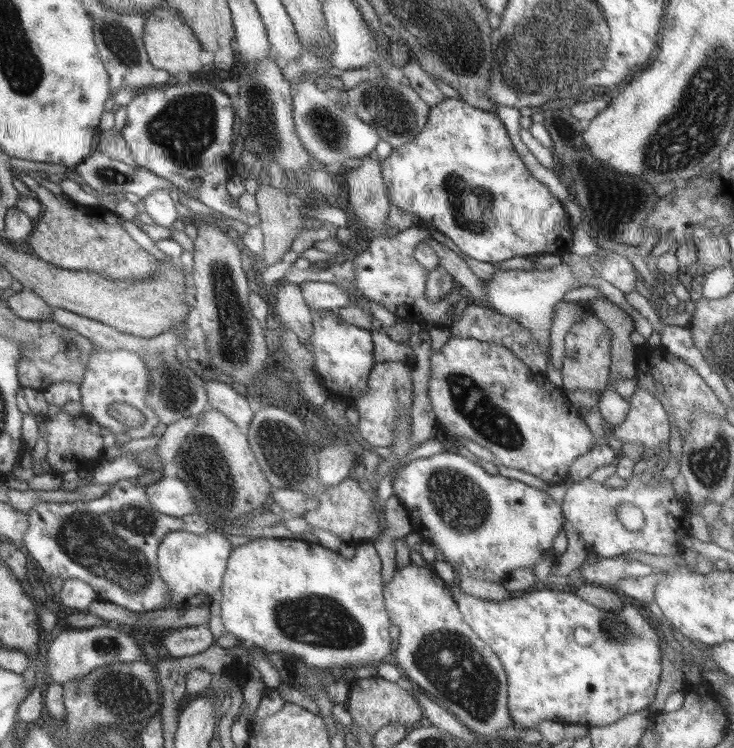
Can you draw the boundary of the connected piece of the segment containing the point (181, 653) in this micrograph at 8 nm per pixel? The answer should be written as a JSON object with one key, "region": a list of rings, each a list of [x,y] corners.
{"region":[[[207,622],[187,628],[175,628],[163,636],[163,646],[169,658],[187,658],[201,654],[209,646],[213,646],[213,636],[209,632]]]}

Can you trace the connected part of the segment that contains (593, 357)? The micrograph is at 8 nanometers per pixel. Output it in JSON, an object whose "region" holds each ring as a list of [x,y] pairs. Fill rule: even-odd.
{"region":[[[585,316],[581,322],[573,324],[565,334],[565,352],[563,352],[563,392],[573,390],[603,390],[609,382],[611,372],[611,332],[597,316]]]}

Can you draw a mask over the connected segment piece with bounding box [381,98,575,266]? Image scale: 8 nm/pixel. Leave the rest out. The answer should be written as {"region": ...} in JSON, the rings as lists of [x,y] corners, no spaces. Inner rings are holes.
{"region":[[[445,98],[431,106],[425,128],[381,162],[381,176],[393,208],[417,218],[421,228],[435,228],[475,262],[495,266],[521,256],[535,260],[535,256],[561,256],[569,252],[575,226],[573,218],[565,214],[557,198],[549,194],[549,188],[531,176],[503,122],[495,114],[473,108],[465,100]]]}

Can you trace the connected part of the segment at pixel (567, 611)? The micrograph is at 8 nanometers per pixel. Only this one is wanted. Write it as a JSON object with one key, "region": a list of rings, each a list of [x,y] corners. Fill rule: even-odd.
{"region":[[[459,586],[449,588],[463,620],[471,630],[497,654],[507,676],[507,714],[511,728],[525,732],[541,722],[563,722],[569,726],[601,728],[609,726],[629,714],[641,712],[655,702],[657,686],[661,680],[661,632],[655,630],[639,614],[635,606],[625,602],[625,608],[605,612],[587,604],[575,594],[555,588],[541,588],[539,592],[513,594],[503,602],[479,600],[465,594]]]}

